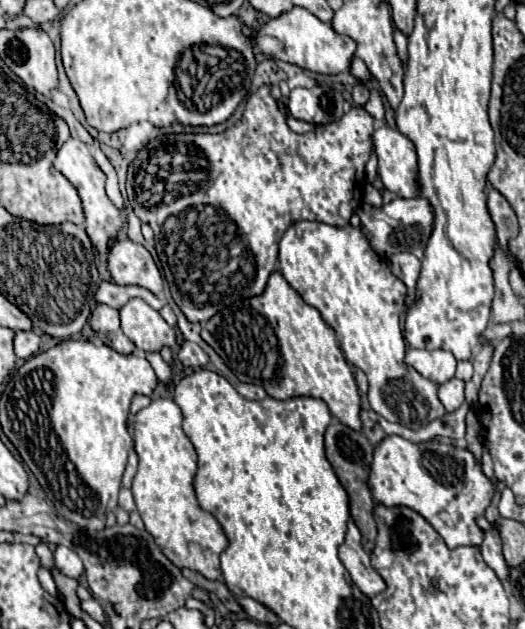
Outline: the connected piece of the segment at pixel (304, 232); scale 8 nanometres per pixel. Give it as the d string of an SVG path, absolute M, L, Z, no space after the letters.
M295 222L283 234L279 242L279 268L289 286L307 302L317 308L323 322L335 330L343 356L353 366L361 368L369 378L369 404L371 408L389 422L399 422L411 430L419 430L429 422L445 414L443 404L437 398L437 384L423 378L415 368L405 364L405 340L399 326L399 316L405 312L407 288L389 272L385 258L373 252L369 240L359 228L329 226L317 222Z

